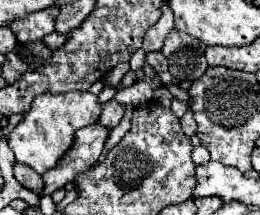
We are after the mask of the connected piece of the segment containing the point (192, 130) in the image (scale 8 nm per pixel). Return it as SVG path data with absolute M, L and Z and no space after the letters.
M187 111L183 117L180 119L180 124L182 127L182 131L188 136L191 137L196 134L197 124L194 120L193 115L191 115L191 111Z

